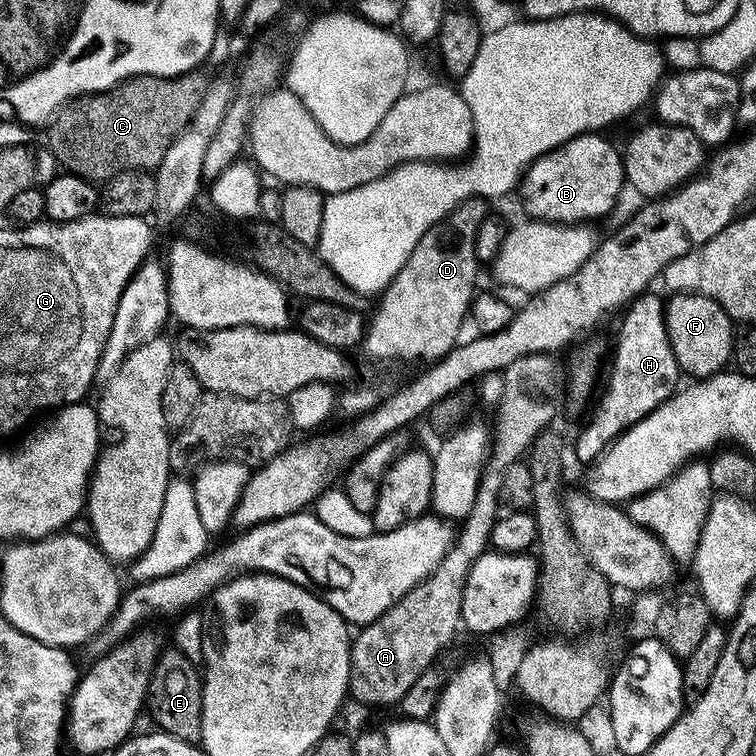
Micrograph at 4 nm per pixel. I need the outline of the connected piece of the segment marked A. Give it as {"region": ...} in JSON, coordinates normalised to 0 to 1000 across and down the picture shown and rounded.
{"region":[[[636,648],[631,651],[627,659],[627,669],[622,680],[614,684],[611,697],[614,700],[604,702],[601,709],[598,726],[591,730],[577,753],[563,766],[557,770],[552,778],[538,783],[529,795],[519,804],[511,807],[493,825],[483,825],[470,837],[466,853],[466,894],[460,899],[464,925],[478,926],[481,931],[519,931],[528,933],[532,918],[553,902],[553,897],[560,889],[573,882],[578,877],[577,872],[582,868],[582,861],[597,849],[603,841],[603,835],[610,835],[611,821],[611,786],[616,775],[616,765],[622,759],[622,749],[639,730],[647,729],[648,701],[659,685],[656,677],[659,668],[659,656],[655,649],[644,651]]]}

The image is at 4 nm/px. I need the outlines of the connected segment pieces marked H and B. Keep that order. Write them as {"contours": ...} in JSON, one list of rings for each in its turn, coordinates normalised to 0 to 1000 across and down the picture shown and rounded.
{"contours":[[[[858,384],[843,392],[824,414],[827,418],[820,429],[820,440],[815,444],[815,472],[810,476],[804,515],[788,540],[788,550],[780,552],[778,562],[762,577],[762,603],[774,616],[792,608],[821,571],[885,529],[901,507],[902,493],[892,474],[892,463],[886,463],[886,447],[881,442],[880,398],[872,397],[865,388]]],[[[799,177],[762,180],[730,201],[713,206],[693,226],[685,245],[685,261],[697,284],[724,296],[771,296],[788,294],[815,270],[820,253],[827,253],[825,208]]]]}

